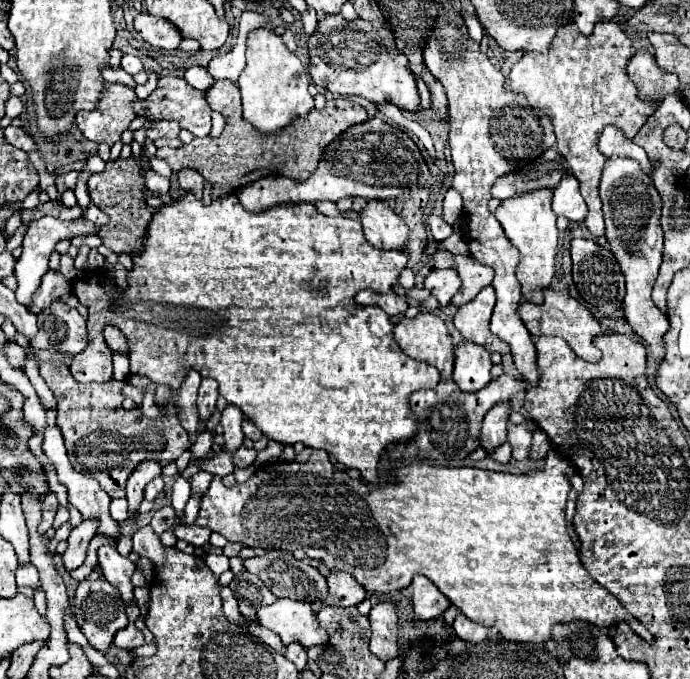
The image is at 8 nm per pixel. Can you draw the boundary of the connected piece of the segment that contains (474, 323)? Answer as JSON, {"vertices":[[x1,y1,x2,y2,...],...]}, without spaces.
{"vertices":[[486,286,476,296,476,300,472,300,470,304,464,304,462,308,458,308,458,312,454,316,454,326,460,330,460,334,466,340,472,340,472,342,484,346,488,352,508,354,510,352,508,344,504,344,498,336,492,336,492,332,488,328,494,304,496,304,494,288]]}

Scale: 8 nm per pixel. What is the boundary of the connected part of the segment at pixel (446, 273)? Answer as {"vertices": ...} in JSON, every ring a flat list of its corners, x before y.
{"vertices":[[454,268,450,270,434,270,426,276,424,286,430,290,430,294,440,302,440,306,450,304,452,296,460,288,460,276]]}

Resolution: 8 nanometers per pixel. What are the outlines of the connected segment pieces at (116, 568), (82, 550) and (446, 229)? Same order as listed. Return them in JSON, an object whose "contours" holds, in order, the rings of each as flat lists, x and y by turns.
{"contours":[[[106,544,98,550,98,564,100,564,106,580,120,590,122,600,126,604,134,604,134,586,130,582,130,578,134,574,134,564,128,558,120,556,116,552,116,548,110,544]],[[84,520,76,528,72,528,72,532,68,536,68,548,62,554,64,570,70,572,70,570,76,570,78,566,84,564,88,544,94,538,94,534,96,534,96,522,94,520]],[[434,214,426,218,426,224,428,224,428,228,430,228,430,232,432,232,432,236,434,236,434,240,436,240,436,242,446,240,446,238,454,232,450,224,446,224,440,216,434,216]]]}

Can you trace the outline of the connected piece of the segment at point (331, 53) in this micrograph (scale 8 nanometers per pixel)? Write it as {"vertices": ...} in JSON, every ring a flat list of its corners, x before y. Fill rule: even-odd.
{"vertices":[[326,14,326,18,318,22,314,34,308,36,306,46,310,52,308,72,316,86,340,96,362,96,374,104,388,100,398,108,416,112,420,98,414,74,392,60,370,22,362,18,346,20,342,14]]}

